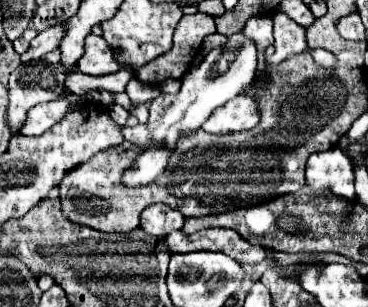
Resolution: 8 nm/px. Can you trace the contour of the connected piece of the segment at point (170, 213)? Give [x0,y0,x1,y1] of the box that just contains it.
[140,205,184,237]

